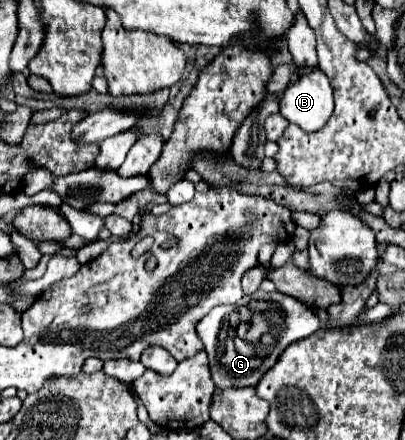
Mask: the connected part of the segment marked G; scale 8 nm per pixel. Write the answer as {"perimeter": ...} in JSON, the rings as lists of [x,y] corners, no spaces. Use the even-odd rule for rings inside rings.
{"perimeter":[[[254,293],[248,295],[244,301],[236,303],[236,305],[218,305],[214,307],[198,325],[196,325],[196,333],[204,343],[204,349],[208,353],[210,359],[210,369],[212,369],[212,377],[216,387],[224,389],[224,387],[246,387],[246,385],[258,385],[258,381],[262,379],[262,375],[278,361],[278,357],[282,355],[282,351],[292,345],[294,341],[306,339],[312,333],[316,333],[320,329],[320,319],[314,315],[312,307],[302,305],[300,301],[294,301],[294,297],[286,297],[280,293]],[[250,301],[264,301],[262,313],[256,315],[256,319],[252,319],[252,327],[256,327],[256,321],[260,319],[266,321],[262,327],[262,333],[258,337],[252,339],[238,339],[236,329],[232,325],[232,311],[236,311],[242,305],[250,305]]]}

